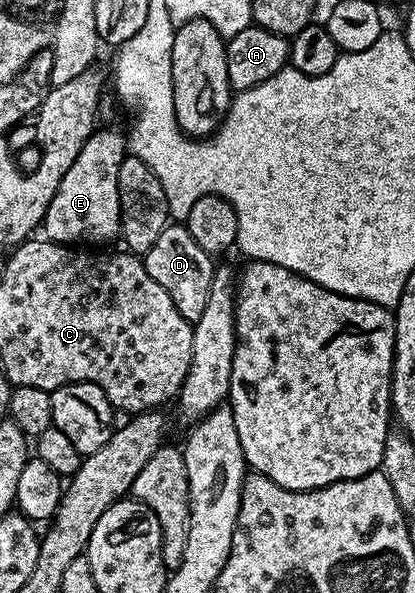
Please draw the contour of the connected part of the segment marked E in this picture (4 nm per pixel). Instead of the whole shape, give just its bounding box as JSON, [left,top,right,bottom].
[43,128,127,247]

